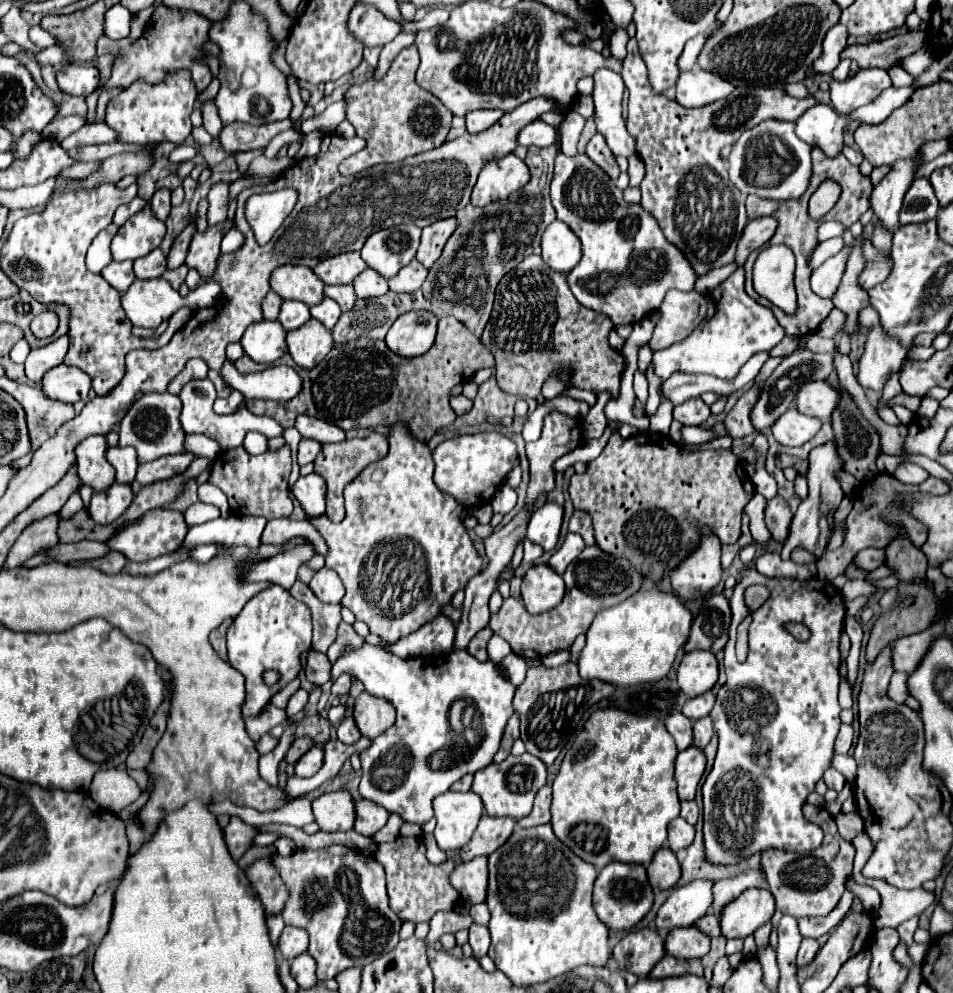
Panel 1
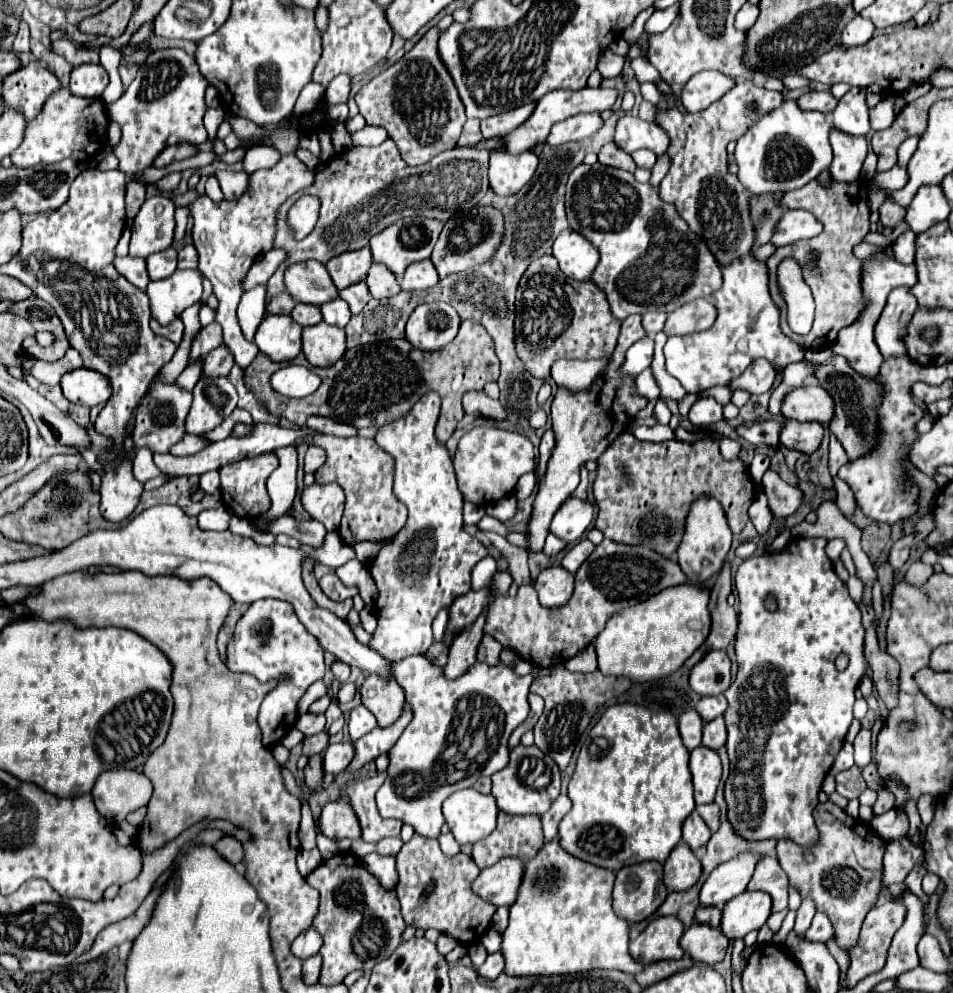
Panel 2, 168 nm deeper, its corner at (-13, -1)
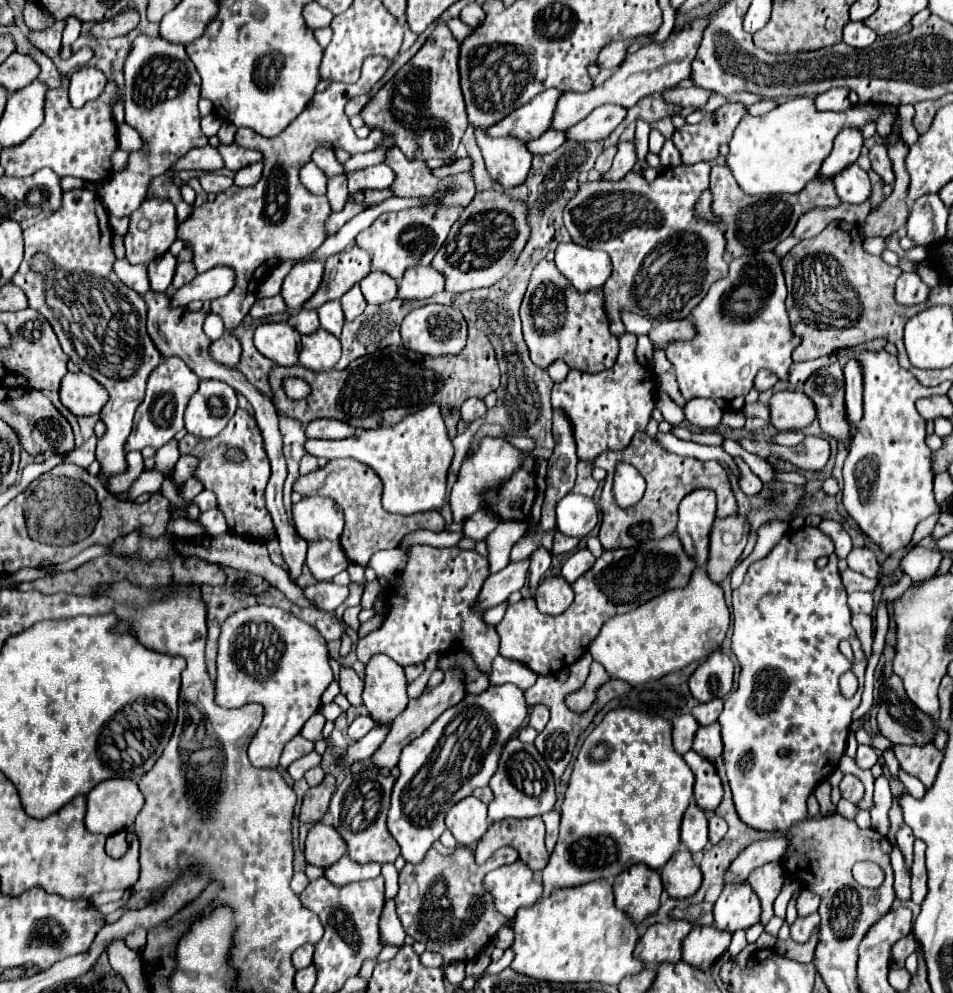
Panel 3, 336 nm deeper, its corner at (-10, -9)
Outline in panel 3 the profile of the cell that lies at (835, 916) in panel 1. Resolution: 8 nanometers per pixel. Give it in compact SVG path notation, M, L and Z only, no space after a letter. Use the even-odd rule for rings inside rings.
M810 914L810 916L798 916L796 922L790 926L790 936L796 942L806 942L812 934L812 930L816 930L820 926L820 916L818 914Z

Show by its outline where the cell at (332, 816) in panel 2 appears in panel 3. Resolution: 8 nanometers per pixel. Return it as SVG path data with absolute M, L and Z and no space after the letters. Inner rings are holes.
M320 822L310 828L304 844L304 856L308 864L326 870L332 864L336 864L344 854L346 854L346 844L332 826Z

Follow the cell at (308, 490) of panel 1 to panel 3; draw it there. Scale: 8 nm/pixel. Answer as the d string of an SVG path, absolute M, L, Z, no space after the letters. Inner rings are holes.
M322 496L302 498L292 506L292 516L296 532L306 542L338 540L344 528L342 508L334 500Z

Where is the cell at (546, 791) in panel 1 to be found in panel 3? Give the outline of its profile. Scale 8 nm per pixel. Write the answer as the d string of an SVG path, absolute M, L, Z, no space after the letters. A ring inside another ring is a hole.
M552 810L552 812L546 812L546 814L542 816L542 820L544 820L544 824L546 824L546 848L548 848L548 852L552 852L552 850L554 850L554 844L556 844L556 840L558 840L560 814Z

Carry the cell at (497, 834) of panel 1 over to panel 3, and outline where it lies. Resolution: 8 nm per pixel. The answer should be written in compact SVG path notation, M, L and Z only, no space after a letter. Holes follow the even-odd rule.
M506 818L500 822L492 822L476 846L476 862L484 864L502 846L514 846L526 866L536 872L542 870L548 862L548 852L544 848L542 818Z

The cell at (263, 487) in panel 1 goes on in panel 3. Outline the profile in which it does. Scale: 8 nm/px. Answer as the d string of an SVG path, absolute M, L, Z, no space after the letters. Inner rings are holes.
M238 408L230 424L216 436L214 440L202 440L196 436L186 434L180 444L180 454L190 454L198 458L198 468L194 470L194 476L204 484L206 490L212 490L218 500L218 508L226 516L226 524L230 530L234 530L240 536L256 538L256 540L274 540L274 526L270 520L270 514L264 506L264 490L270 478L270 462L266 460L262 434L258 430L258 424L254 416L248 414L248 410ZM238 448L244 452L242 462L230 462L226 460L226 450Z

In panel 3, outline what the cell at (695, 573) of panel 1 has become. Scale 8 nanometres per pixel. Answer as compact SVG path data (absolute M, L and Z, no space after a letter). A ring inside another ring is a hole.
M708 488L694 490L678 508L678 538L690 558L702 568L708 560L708 536L716 518L716 494Z

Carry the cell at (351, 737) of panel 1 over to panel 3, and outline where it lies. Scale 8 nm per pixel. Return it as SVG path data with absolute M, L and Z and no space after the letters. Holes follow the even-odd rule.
M358 716L358 718L350 724L350 728L348 728L348 736L350 736L352 740L360 740L360 738L366 736L372 728L374 728L374 720L372 720L370 716Z

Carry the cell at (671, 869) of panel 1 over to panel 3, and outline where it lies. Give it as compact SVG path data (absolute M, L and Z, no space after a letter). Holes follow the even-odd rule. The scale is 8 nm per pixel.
M680 848L662 868L662 882L670 898L688 898L700 888L702 872L686 848Z

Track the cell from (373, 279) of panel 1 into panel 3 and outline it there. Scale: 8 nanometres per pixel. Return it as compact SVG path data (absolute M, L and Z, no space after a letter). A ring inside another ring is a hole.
M370 272L360 280L360 288L368 304L382 304L396 298L396 280L384 272Z

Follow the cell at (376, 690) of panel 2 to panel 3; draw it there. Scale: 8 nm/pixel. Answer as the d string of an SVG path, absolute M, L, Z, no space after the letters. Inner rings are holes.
M374 656L366 664L364 706L378 724L390 724L408 706L404 668L388 656Z

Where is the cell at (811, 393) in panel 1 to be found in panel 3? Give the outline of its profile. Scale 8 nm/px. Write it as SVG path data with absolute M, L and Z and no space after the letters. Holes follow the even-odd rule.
M776 392L770 402L770 422L776 430L802 430L816 418L814 404L804 392Z

